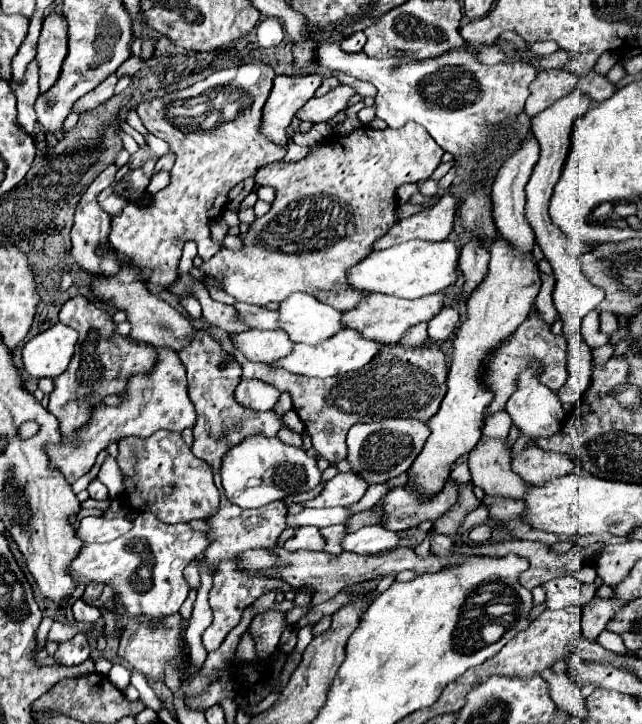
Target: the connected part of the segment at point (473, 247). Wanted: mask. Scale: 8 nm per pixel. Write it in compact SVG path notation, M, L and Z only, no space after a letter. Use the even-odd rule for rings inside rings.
M474 238L462 248L460 260L458 260L458 268L464 276L464 286L460 292L462 300L468 300L474 288L478 288L478 284L482 282L482 276L486 276L488 260L490 260L490 252Z

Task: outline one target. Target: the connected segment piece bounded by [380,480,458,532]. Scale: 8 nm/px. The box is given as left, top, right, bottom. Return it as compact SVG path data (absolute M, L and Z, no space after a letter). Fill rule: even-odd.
M450 480L442 488L442 492L430 500L418 498L408 488L392 488L380 500L382 512L386 512L386 520L382 522L382 526L398 532L418 526L422 520L436 520L456 502L456 498L458 498L458 486L452 484Z

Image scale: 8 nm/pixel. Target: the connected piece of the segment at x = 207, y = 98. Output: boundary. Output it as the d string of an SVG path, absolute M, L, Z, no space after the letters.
M250 62L214 72L194 86L138 106L136 112L144 126L154 136L168 142L170 150L176 154L176 164L170 170L172 182L152 196L154 204L150 208L126 202L124 212L112 218L108 240L118 252L138 262L138 266L152 268L152 284L168 287L176 281L186 240L196 242L198 256L203 261L210 260L222 248L220 242L210 238L210 222L224 212L228 192L238 182L252 178L258 168L284 158L286 148L278 148L258 130L272 80L272 66Z

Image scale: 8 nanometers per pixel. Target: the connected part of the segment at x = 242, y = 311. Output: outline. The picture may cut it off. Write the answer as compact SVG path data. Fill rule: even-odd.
M236 302L234 310L238 312L238 318L244 324L248 324L250 328L258 328L258 330L276 330L278 328L278 312L276 310L242 304L242 302Z

